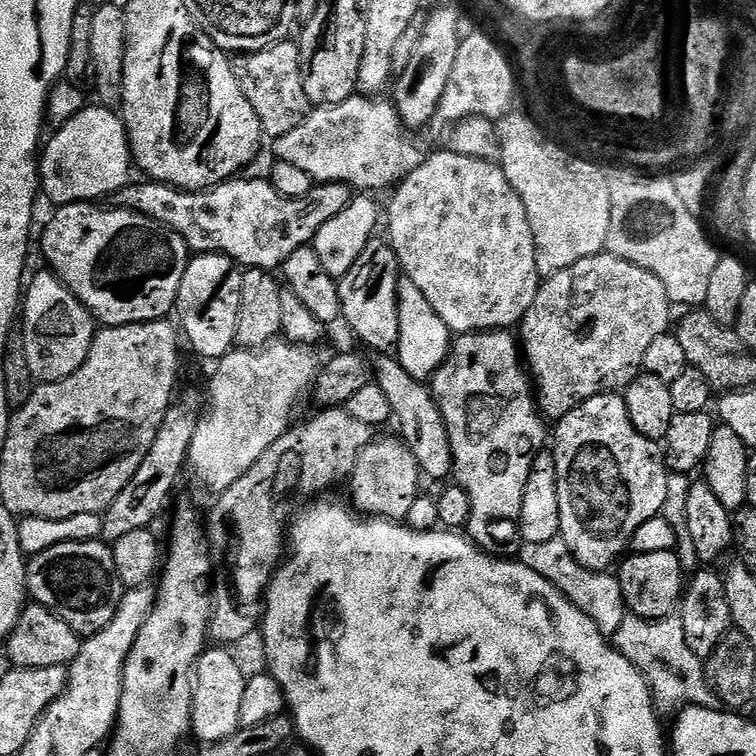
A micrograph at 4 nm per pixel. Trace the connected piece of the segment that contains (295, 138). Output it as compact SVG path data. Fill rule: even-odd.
M357 94L341 104L331 104L325 108L313 107L308 117L298 126L294 126L290 134L275 137L275 159L299 166L305 174L310 174L316 184L346 184L364 194L377 194L376 192L388 187L391 189L422 163L425 153L420 152L419 146L412 141L413 133L400 121L396 105L387 99L380 99L384 98Z

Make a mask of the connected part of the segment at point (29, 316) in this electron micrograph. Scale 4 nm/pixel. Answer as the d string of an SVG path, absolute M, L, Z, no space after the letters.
M43 271L27 281L26 295L22 300L22 331L26 342L26 362L32 377L49 384L74 374L74 370L86 362L98 328L92 313L82 302L78 302L76 295L60 283L51 271Z

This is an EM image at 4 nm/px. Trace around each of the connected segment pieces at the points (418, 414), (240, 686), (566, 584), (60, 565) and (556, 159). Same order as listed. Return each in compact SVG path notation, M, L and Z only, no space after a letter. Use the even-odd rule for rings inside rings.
M376 354L371 357L370 367L376 383L383 392L386 399L390 401L390 410L394 417L394 424L397 424L399 435L402 437L406 447L412 451L414 458L418 462L421 473L428 480L447 481L452 476L452 451L450 450L450 438L446 434L444 419L440 414L440 407L436 404L436 399L432 397L429 385L425 381L414 378L406 374L406 370L401 366L399 359L392 354Z
M224 646L205 647L196 663L192 690L192 736L200 744L222 742L239 730L242 718L242 693L246 691L246 672Z
M556 537L548 542L523 543L518 552L520 562L546 578L576 609L591 618L599 632L606 638L615 637L618 627L628 615L619 577L610 572L594 572L582 567L566 546Z
M75 540L58 546L50 546L50 550L42 550L42 554L28 560L29 597L44 608L52 609L84 638L93 636L114 618L125 591L125 586L120 581L120 575L116 569L111 547L100 540Z
M504 120L500 124L500 141L503 147L498 163L522 206L526 206L541 277L558 274L574 266L574 262L582 262L582 258L601 255L607 249L610 234L607 175L600 173L598 165L571 156L571 151L556 151L544 143L525 120Z

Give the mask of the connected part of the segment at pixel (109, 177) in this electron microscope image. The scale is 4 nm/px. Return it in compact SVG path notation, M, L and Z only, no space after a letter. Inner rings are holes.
M86 106L74 114L74 118L59 125L43 145L38 160L40 187L43 195L53 200L53 205L100 202L103 196L115 197L130 183L128 175L134 172L134 161L124 121L113 109L95 107Z

